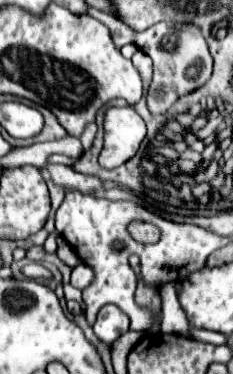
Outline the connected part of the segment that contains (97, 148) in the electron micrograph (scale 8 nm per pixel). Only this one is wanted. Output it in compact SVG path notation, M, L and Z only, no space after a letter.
M100 127L98 135L96 135L96 141L92 145L92 149L88 151L88 155L84 155L80 161L74 163L74 167L78 169L78 173L88 173L88 175L96 175L96 177L104 177L108 179L108 169L102 169L98 165L98 155L102 151L102 145L104 145L104 131Z

